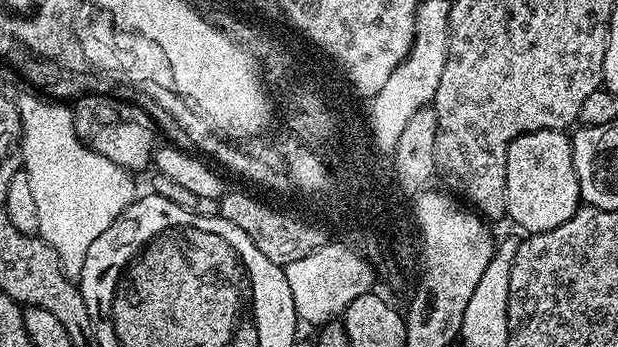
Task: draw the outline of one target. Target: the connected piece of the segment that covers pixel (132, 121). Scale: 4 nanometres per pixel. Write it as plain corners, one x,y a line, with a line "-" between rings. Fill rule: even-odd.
81,95
74,103
74,125
80,140
106,161
123,167
129,173
137,173
154,159
154,144
157,142
154,121
141,107
123,99
102,95

